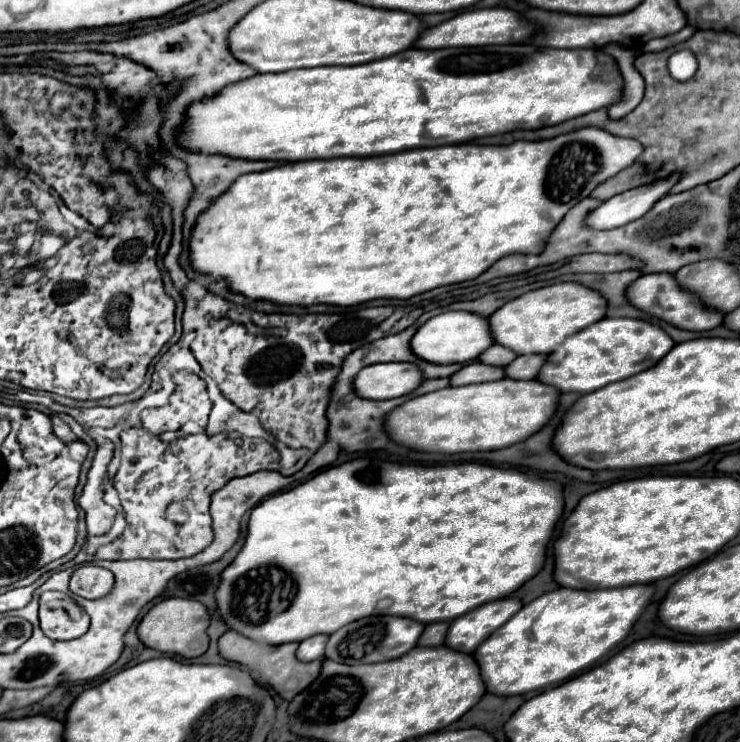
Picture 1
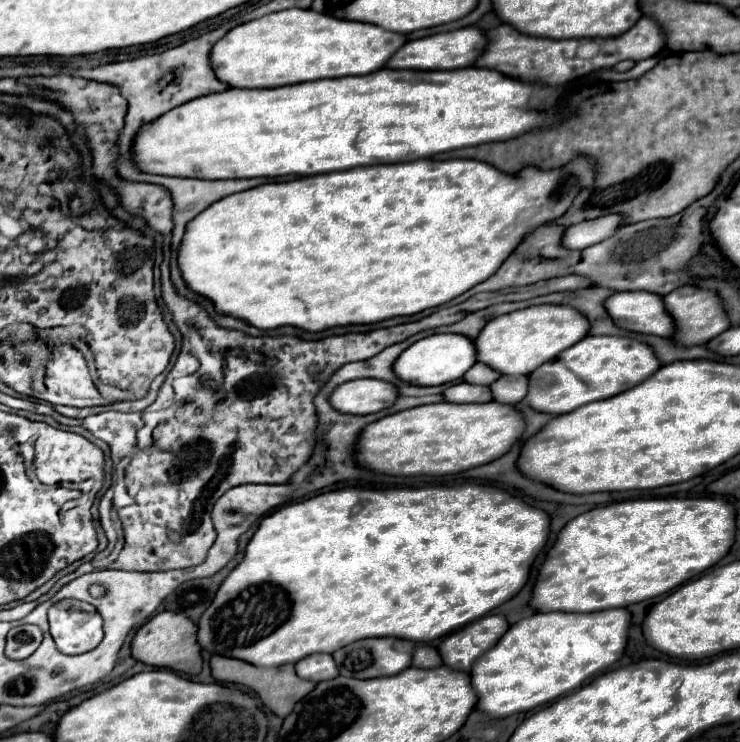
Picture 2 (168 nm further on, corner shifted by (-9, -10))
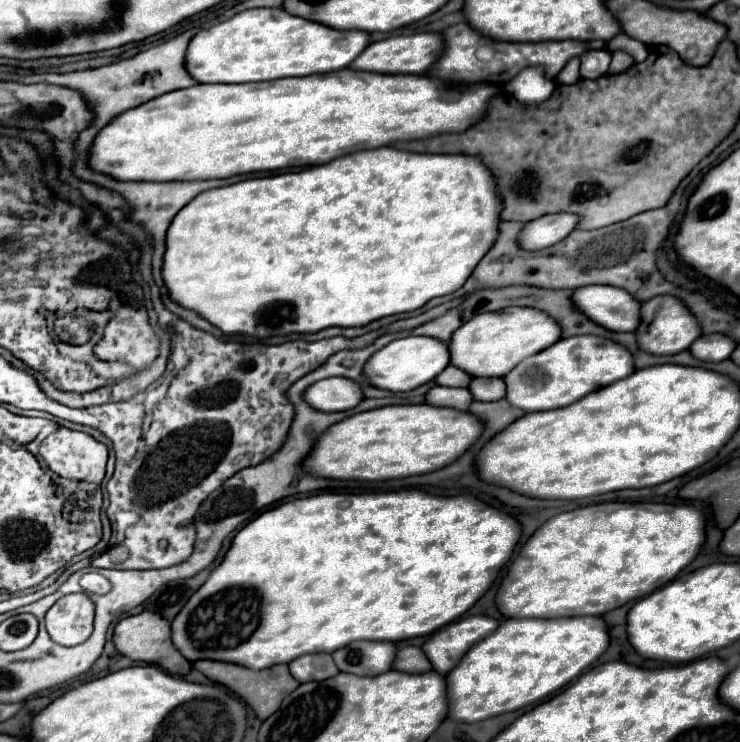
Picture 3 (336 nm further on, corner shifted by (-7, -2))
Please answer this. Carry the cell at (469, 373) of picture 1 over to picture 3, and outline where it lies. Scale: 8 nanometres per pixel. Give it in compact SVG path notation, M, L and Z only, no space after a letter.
M438 385L438 387L432 387L430 393L426 395L426 403L430 403L430 405L452 407L452 409L460 409L460 411L466 411L472 401L474 401L474 397L470 395L470 389L466 389L466 387Z

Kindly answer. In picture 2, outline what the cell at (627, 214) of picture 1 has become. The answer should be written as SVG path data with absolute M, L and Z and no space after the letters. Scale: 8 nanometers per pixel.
M604 215L600 219L590 219L584 223L576 223L572 227L566 227L562 233L562 247L566 249L584 249L592 243L604 241L612 231L616 231L620 223L616 223L616 215Z

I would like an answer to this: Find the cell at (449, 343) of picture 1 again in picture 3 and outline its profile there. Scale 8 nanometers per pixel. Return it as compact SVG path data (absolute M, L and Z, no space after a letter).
M402 337L392 343L388 343L384 349L374 353L372 359L364 365L364 373L370 379L372 385L380 389L390 389L390 391L410 391L416 389L434 377L438 377L450 363L450 349L448 343L436 337Z

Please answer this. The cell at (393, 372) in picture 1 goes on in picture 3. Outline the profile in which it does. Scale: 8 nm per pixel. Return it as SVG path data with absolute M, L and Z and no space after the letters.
M330 377L324 381L314 383L306 393L304 399L320 409L320 411L348 411L364 401L364 393L360 385L346 377Z

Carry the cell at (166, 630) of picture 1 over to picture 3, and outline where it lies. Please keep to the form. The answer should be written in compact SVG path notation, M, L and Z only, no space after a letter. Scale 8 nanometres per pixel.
M144 611L144 613L122 619L114 629L114 645L122 655L130 657L132 661L158 665L174 675L188 675L192 669L192 663L174 647L170 639L170 621L152 611Z

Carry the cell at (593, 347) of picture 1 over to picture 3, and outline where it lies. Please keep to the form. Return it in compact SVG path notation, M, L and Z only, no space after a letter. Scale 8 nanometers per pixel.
M576 335L524 359L506 375L506 399L524 411L546 411L572 405L592 391L608 387L636 371L634 355L628 347L598 335Z

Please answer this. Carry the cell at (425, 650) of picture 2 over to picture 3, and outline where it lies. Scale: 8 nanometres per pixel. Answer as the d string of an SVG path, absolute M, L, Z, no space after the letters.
M408 645L398 651L396 661L394 661L394 669L408 671L408 673L424 673L424 671L432 669L432 663L428 661L428 657L424 655L424 651L420 647Z

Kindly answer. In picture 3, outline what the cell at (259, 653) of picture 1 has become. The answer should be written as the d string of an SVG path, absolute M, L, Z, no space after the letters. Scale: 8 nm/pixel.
M200 659L194 661L194 667L198 671L202 671L208 679L226 685L228 689L232 689L236 695L240 695L254 711L260 719L268 719L274 711L278 711L282 699L286 695L290 695L290 691L294 691L300 683L290 675L288 665L274 665L270 669L262 669L262 671L254 671L242 665L234 665L234 663L220 663L220 661L208 661L208 659Z

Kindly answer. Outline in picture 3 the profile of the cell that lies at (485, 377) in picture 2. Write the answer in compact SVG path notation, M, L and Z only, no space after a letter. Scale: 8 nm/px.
M448 365L438 377L436 377L436 383L438 385L448 385L448 387L468 387L470 385L470 379L472 375L468 375L466 371L454 367L454 365Z

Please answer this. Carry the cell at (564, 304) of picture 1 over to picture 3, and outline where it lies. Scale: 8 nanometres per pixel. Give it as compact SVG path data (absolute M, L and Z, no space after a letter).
M506 307L480 313L464 323L450 339L452 365L466 369L472 377L506 377L520 361L544 351L562 337L562 327L546 311L534 307Z

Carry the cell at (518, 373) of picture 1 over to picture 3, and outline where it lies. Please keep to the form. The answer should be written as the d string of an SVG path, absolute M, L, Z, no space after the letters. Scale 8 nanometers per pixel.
M476 377L468 389L478 401L500 401L506 397L506 383L502 377Z

